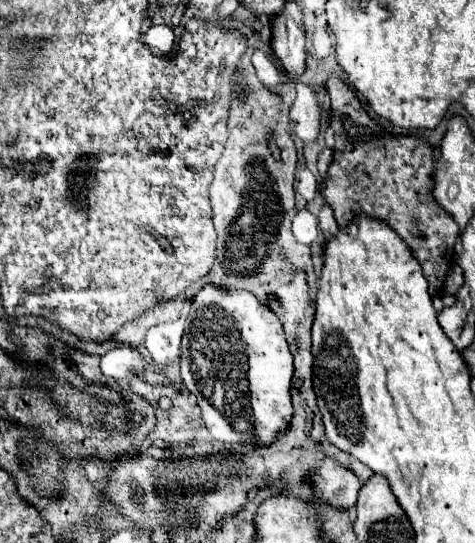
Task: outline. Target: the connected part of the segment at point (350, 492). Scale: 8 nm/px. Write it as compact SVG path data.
M328 457L314 471L314 487L332 505L352 507L356 503L362 483L350 469L340 467L334 459Z

